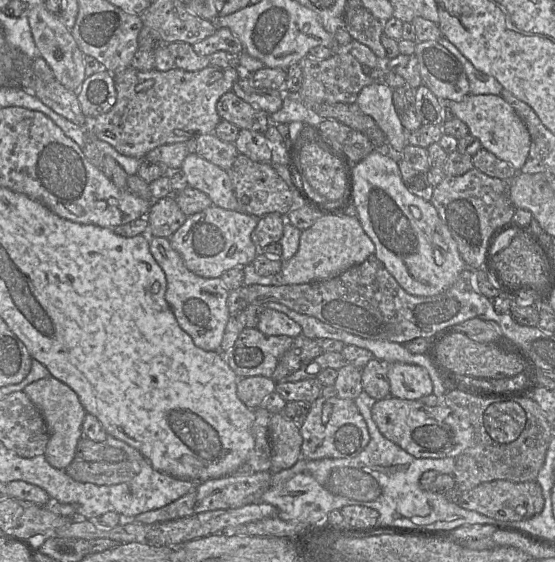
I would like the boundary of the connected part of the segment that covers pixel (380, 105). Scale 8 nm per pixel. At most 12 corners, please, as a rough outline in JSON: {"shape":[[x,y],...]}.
{"shape":[[384,83],[362,88],[356,104],[372,117],[396,152],[407,133]]}

